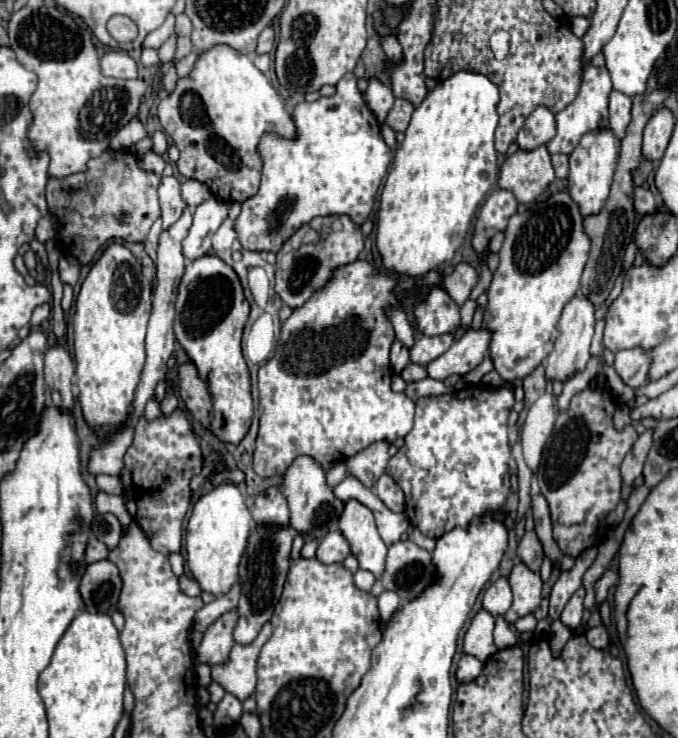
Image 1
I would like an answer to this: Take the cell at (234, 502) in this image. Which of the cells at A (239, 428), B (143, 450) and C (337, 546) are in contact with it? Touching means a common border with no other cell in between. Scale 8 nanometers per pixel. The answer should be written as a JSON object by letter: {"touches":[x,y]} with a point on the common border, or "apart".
{"A":"apart","B":{"touches":[183,528]},"C":"apart"}

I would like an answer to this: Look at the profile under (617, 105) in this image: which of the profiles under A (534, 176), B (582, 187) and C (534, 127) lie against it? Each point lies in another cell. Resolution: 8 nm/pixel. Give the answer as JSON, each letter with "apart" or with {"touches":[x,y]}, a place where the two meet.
{"A":"apart","B":{"touches":[613,133]},"C":"apart"}

